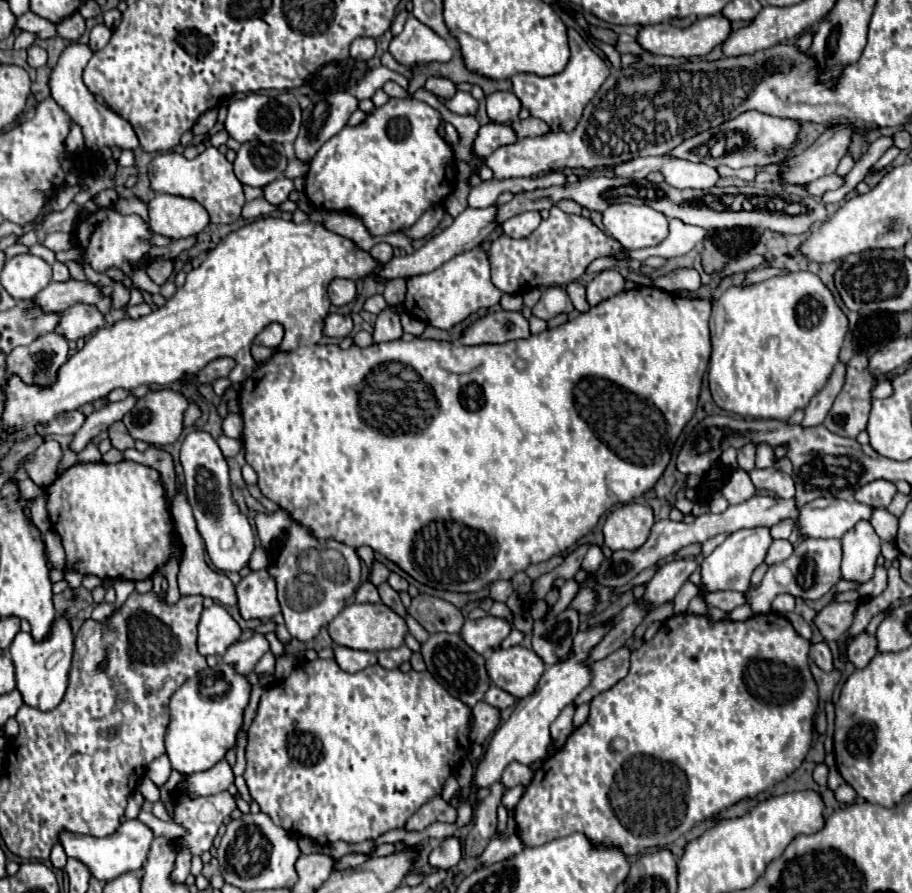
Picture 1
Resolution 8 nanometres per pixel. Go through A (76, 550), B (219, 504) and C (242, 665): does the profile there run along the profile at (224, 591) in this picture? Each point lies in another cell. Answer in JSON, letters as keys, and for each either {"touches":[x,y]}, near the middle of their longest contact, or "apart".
{"A":{"touches":[173,519]},"B":{"touches":[196,524]},"C":"apart"}

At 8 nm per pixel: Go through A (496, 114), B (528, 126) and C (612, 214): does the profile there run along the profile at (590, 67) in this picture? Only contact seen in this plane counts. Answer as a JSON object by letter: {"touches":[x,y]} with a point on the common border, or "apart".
{"A":{"touches":[517,97]},"B":{"touches":[542,120]},"C":"apart"}

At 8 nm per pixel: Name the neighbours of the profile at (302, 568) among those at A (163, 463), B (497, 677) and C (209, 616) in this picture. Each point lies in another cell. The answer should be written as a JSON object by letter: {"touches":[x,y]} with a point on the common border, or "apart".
{"A":"apart","B":"apart","C":"apart"}

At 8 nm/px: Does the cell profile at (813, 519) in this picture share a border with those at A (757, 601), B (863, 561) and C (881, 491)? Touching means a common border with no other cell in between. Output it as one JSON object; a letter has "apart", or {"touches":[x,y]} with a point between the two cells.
{"A":{"touches":[822,538]},"B":{"touches":[854,526]},"C":{"touches":[864,504]}}

